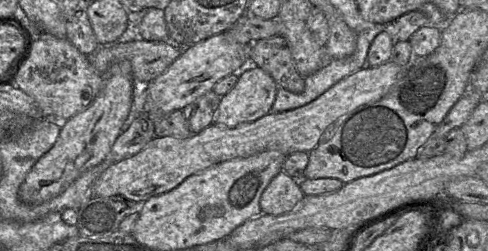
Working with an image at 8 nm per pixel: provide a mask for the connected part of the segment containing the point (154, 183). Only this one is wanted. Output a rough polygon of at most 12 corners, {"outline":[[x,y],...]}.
{"outline":[[365,66],[304,106],[110,164],[94,196],[146,202],[189,176],[268,150],[308,153],[405,69]]}

